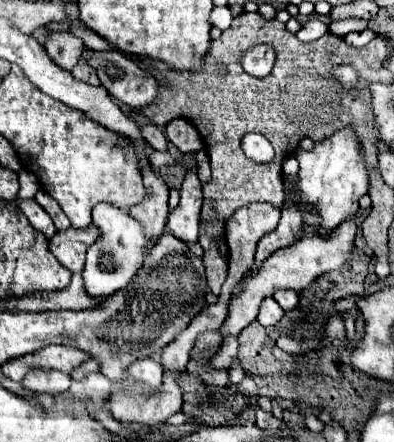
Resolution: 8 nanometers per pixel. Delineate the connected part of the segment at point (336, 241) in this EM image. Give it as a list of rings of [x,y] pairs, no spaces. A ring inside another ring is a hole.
[[[353,219],[341,223],[329,239],[317,237],[317,235],[309,235],[299,239],[297,243],[285,247],[285,249],[277,249],[273,255],[269,255],[249,277],[247,281],[241,285],[241,289],[237,293],[231,295],[229,301],[229,313],[223,321],[223,325],[217,329],[217,333],[221,335],[221,339],[225,341],[227,335],[239,335],[249,323],[253,323],[257,319],[257,311],[261,301],[267,295],[273,295],[275,289],[293,289],[293,291],[303,291],[307,289],[319,275],[339,269],[341,265],[345,265],[345,261],[351,257],[353,253],[353,243],[355,243],[355,233],[357,233],[357,225]]]

